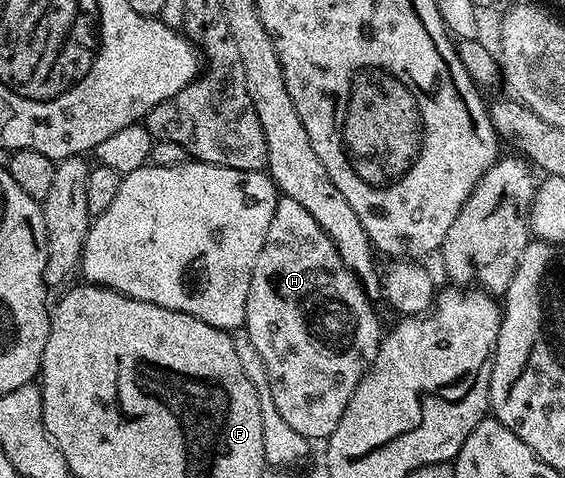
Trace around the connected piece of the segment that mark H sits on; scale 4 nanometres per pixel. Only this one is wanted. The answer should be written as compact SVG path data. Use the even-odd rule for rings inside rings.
M281 196L271 226L267 226L263 250L259 250L259 258L255 258L243 331L251 338L255 350L259 350L259 358L263 358L271 398L275 398L275 407L283 414L283 422L287 422L295 434L303 434L311 442L324 441L335 426L339 426L339 418L343 418L343 410L347 410L355 386L359 386L377 356L383 327L369 300L372 300L370 293L339 258L323 226L319 226L295 198Z

